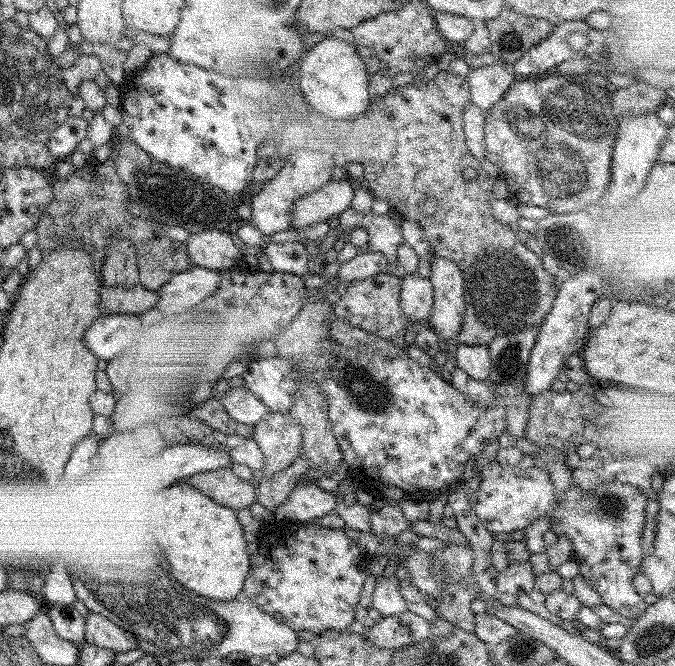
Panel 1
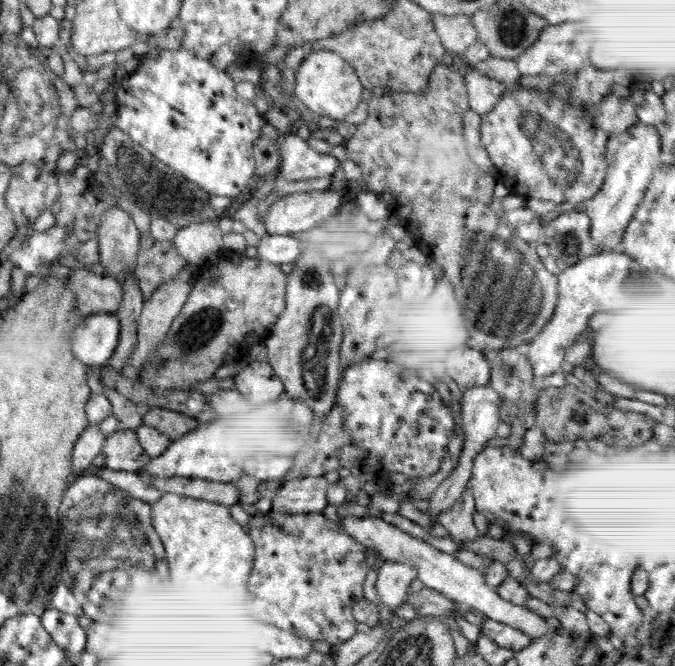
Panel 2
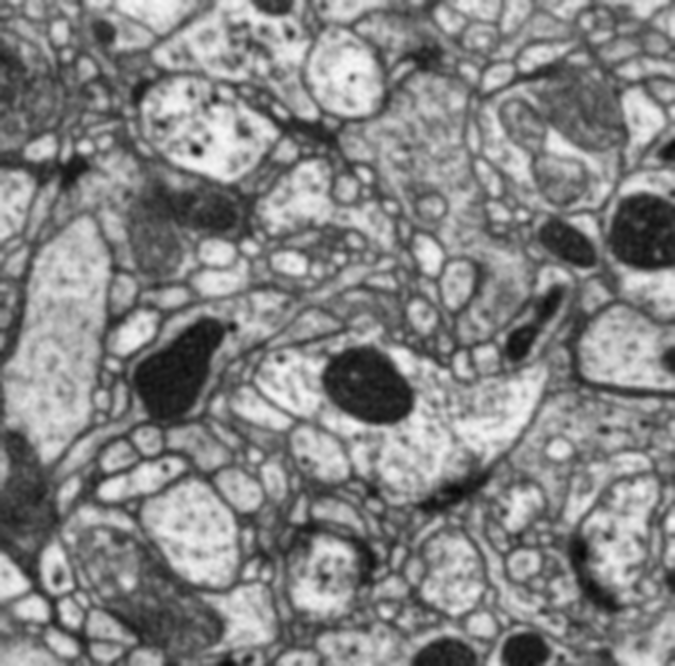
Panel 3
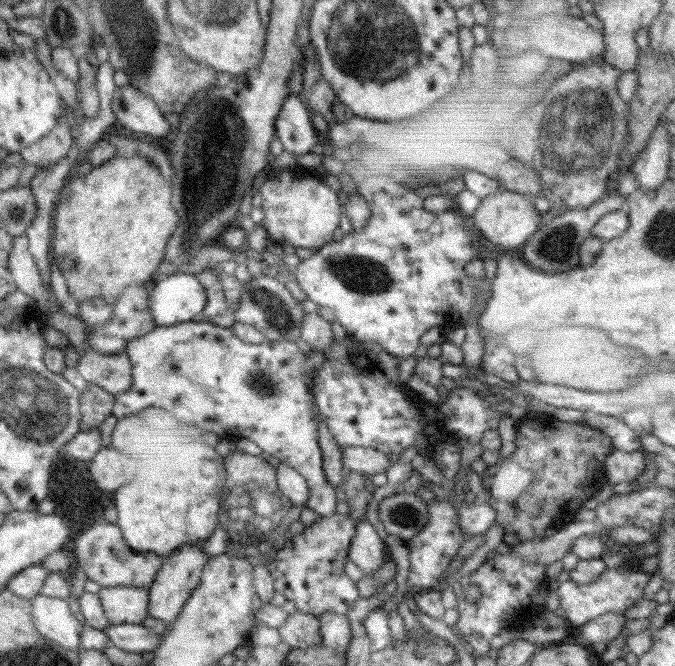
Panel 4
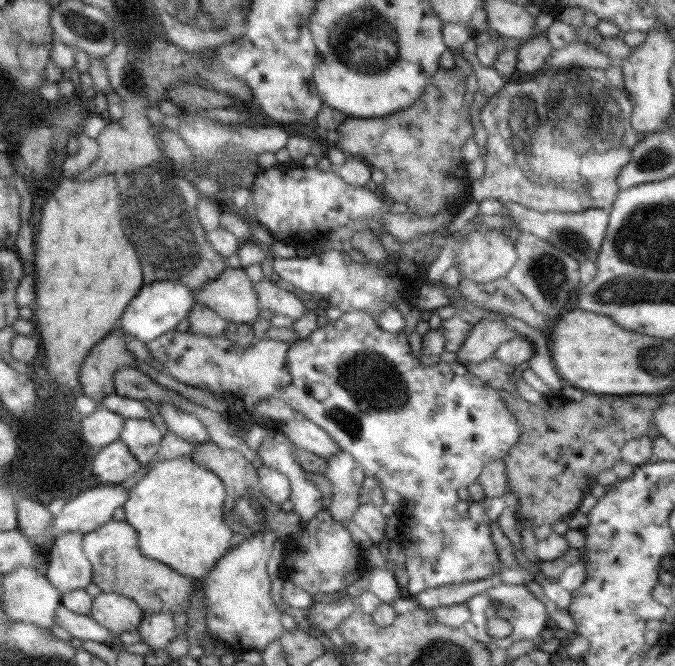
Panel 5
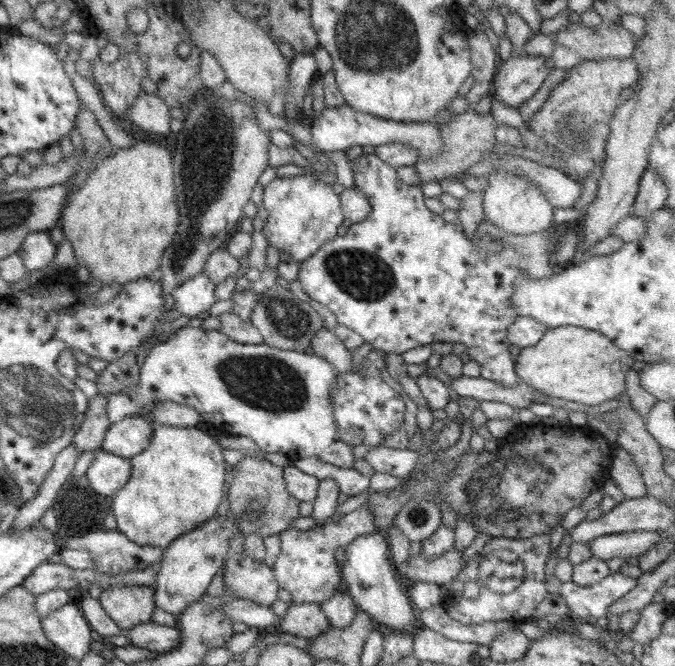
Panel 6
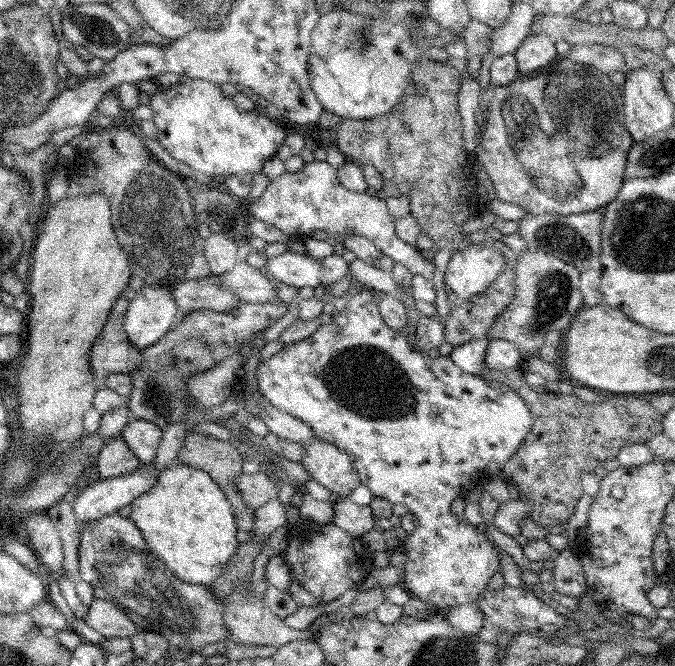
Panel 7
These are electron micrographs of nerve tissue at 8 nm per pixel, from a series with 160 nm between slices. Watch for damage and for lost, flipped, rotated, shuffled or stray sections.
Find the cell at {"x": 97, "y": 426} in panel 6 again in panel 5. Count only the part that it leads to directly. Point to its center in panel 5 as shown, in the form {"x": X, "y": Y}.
{"x": 99, "y": 370}

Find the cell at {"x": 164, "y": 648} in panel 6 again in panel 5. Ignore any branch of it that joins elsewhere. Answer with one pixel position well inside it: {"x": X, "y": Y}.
{"x": 78, "y": 626}

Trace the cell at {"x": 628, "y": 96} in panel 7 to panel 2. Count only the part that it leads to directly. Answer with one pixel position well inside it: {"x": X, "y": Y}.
{"x": 634, "y": 156}

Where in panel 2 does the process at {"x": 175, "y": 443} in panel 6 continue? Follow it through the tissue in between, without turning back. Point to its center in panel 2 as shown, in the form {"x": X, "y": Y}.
{"x": 210, "y": 556}

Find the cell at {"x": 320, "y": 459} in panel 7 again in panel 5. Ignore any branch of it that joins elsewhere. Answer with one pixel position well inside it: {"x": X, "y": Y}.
{"x": 346, "y": 475}

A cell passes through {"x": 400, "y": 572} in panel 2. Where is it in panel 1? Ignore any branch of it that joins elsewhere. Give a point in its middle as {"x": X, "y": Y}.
{"x": 388, "y": 600}

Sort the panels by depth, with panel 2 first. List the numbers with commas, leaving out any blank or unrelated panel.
2, 1, 3, 7, 5, 4, 6

